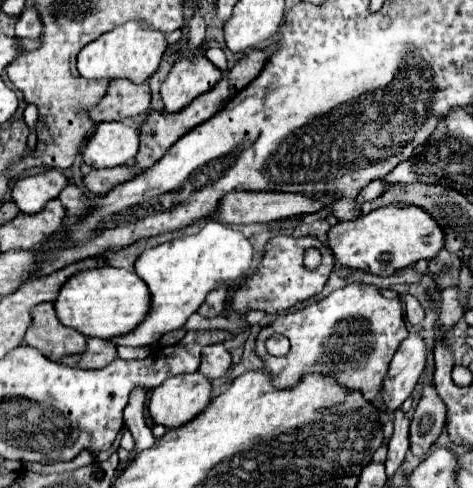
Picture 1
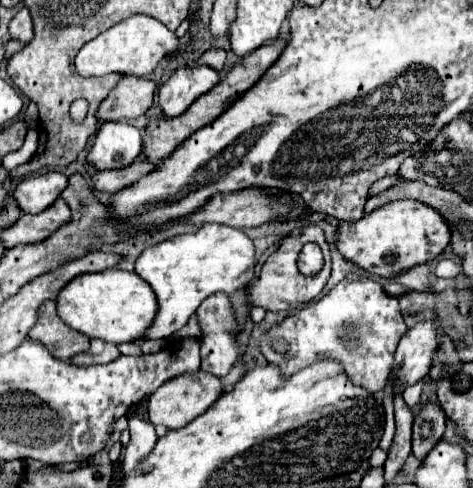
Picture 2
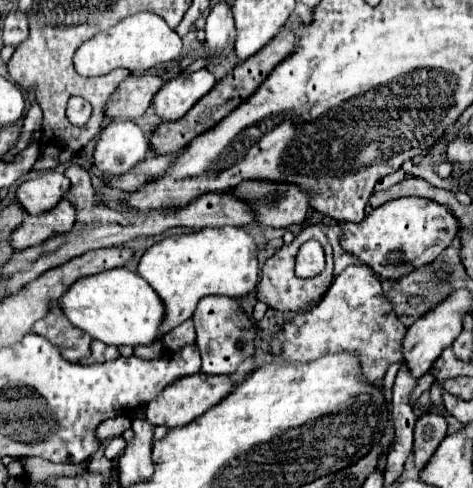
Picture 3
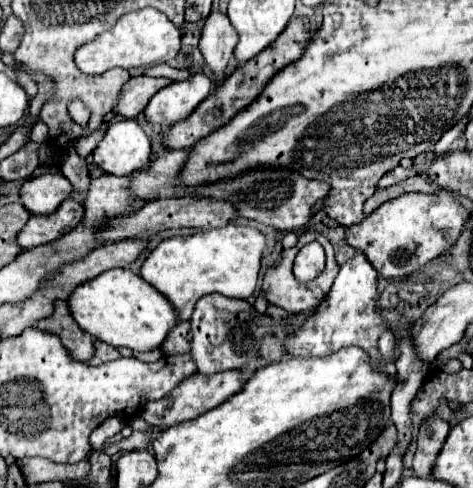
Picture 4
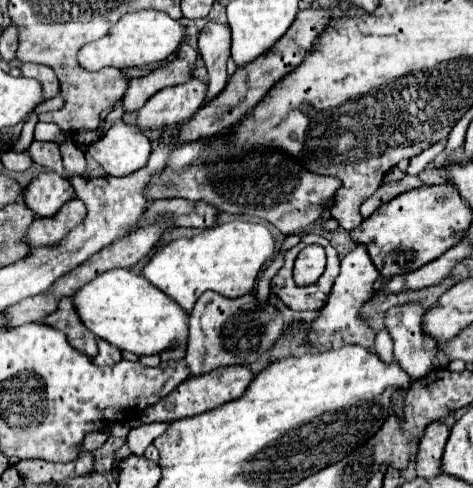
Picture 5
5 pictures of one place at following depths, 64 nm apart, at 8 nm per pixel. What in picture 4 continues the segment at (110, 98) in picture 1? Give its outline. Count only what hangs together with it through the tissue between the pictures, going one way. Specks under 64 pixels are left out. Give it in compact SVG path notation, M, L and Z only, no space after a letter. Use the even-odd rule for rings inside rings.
M150 76L130 78L120 90L120 98L118 98L118 104L114 106L114 114L120 114L124 118L136 118L138 114L144 112L150 98L158 90L162 90L168 82L172 82L172 80L168 80L168 78L150 78Z

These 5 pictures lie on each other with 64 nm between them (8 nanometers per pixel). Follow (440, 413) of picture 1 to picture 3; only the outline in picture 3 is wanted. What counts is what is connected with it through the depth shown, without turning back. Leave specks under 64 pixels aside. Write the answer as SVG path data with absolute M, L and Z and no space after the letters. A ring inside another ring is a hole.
M424 412L414 428L414 456L420 470L446 436L446 418L440 412Z

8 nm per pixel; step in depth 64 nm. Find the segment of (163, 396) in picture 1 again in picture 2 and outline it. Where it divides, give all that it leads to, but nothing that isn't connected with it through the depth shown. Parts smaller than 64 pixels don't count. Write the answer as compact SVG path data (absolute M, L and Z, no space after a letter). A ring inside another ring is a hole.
M202 370L194 372L194 374L184 374L184 376L176 376L174 380L168 380L168 384L162 384L148 400L148 414L150 414L150 422L156 424L164 424L166 428L174 430L174 428L182 428L188 422L192 422L196 416L200 416L204 410L208 410L222 394L222 384L216 376L206 374Z

